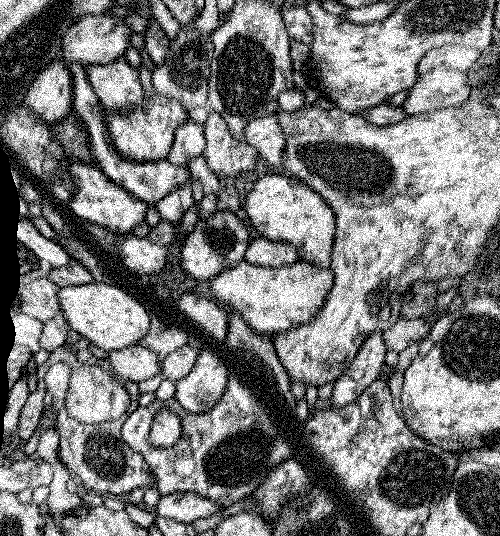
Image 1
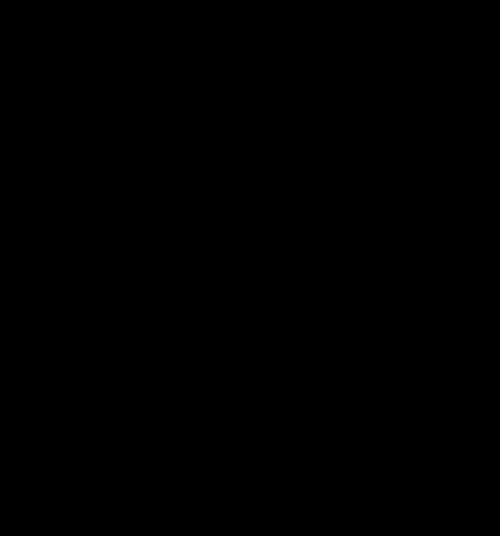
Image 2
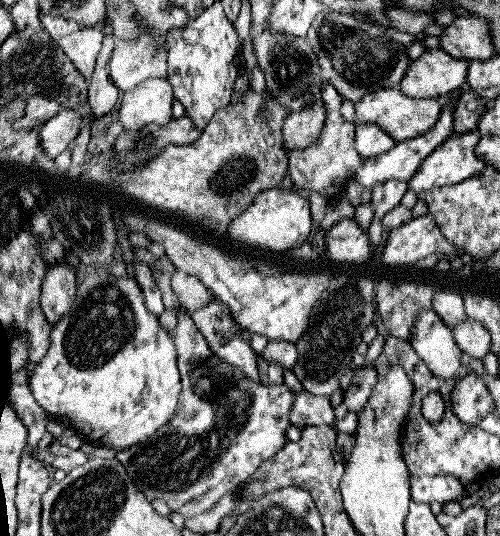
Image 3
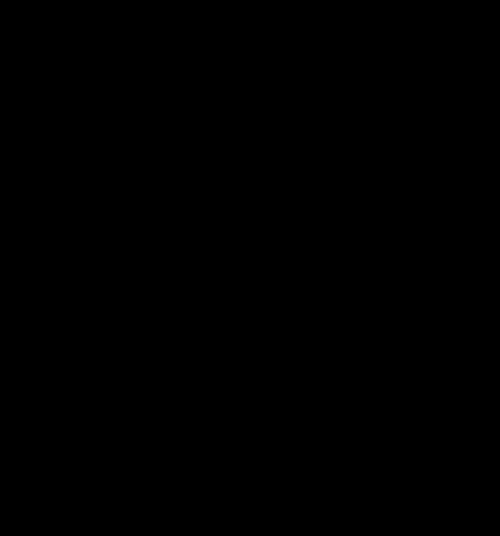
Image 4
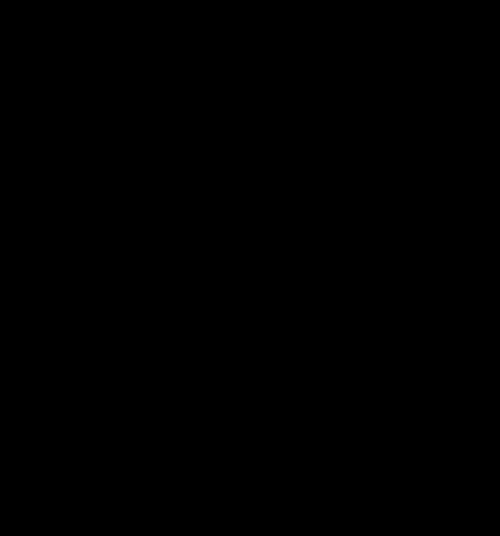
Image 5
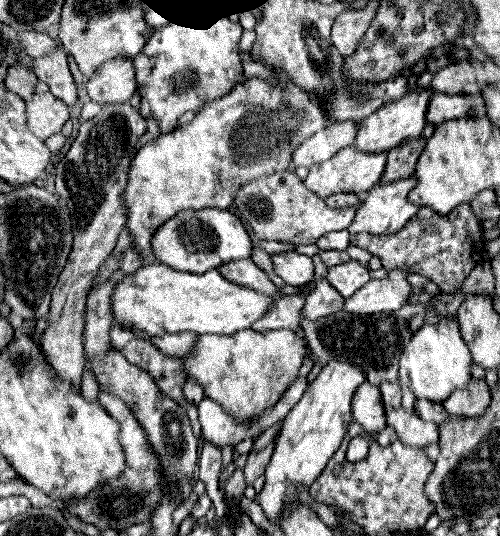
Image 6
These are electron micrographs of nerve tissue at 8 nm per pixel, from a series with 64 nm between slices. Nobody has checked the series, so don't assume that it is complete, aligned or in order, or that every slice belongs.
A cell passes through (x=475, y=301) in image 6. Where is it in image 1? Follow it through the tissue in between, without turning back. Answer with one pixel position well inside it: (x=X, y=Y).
(x=53, y=337)

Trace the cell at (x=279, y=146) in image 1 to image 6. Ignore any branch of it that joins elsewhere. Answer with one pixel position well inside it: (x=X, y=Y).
(x=322, y=147)

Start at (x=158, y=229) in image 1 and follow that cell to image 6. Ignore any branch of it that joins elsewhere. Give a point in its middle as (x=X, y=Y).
(x=332, y=257)

